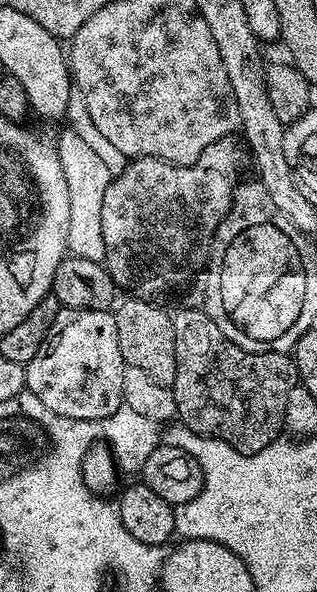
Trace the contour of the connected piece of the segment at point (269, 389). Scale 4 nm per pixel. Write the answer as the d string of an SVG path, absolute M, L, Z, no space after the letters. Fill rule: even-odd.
M200 307L175 310L172 313L172 326L176 370L170 388L179 424L204 437L222 439L243 453L257 453L271 441L277 440L284 429L286 395L290 395L298 381L295 360L288 353L247 353L245 349L230 343L230 339L218 331L218 323L214 323L214 319L210 319L210 315Z

